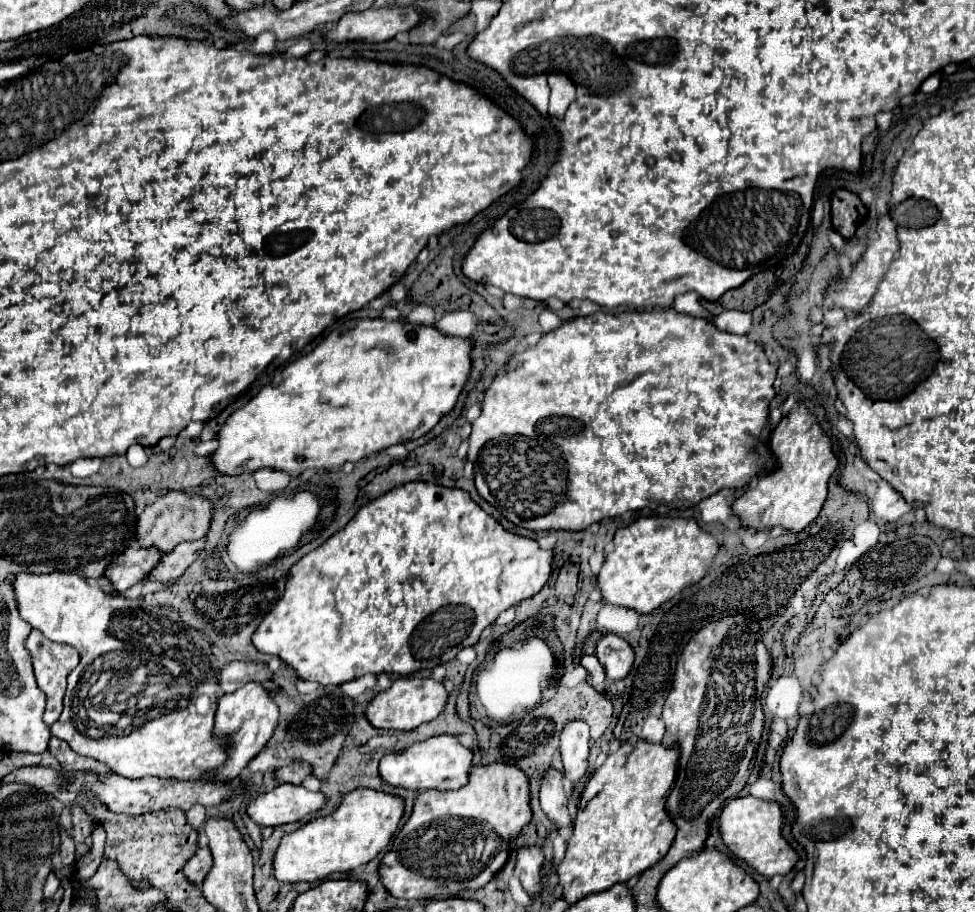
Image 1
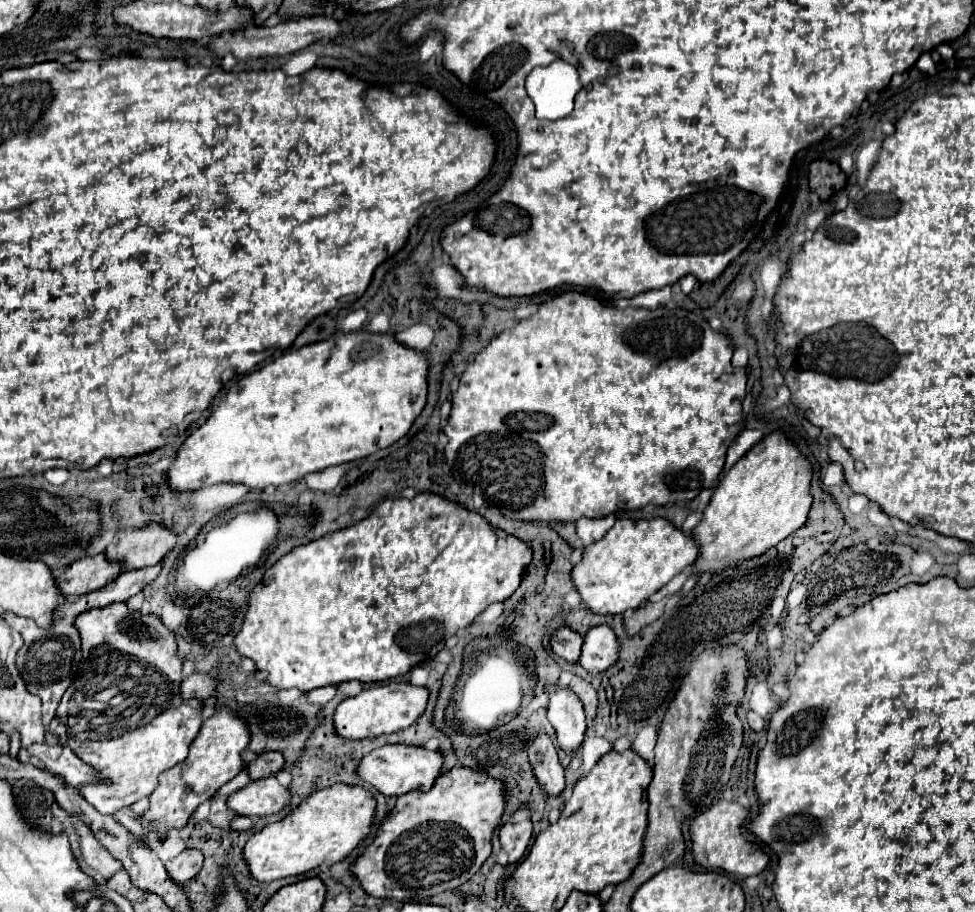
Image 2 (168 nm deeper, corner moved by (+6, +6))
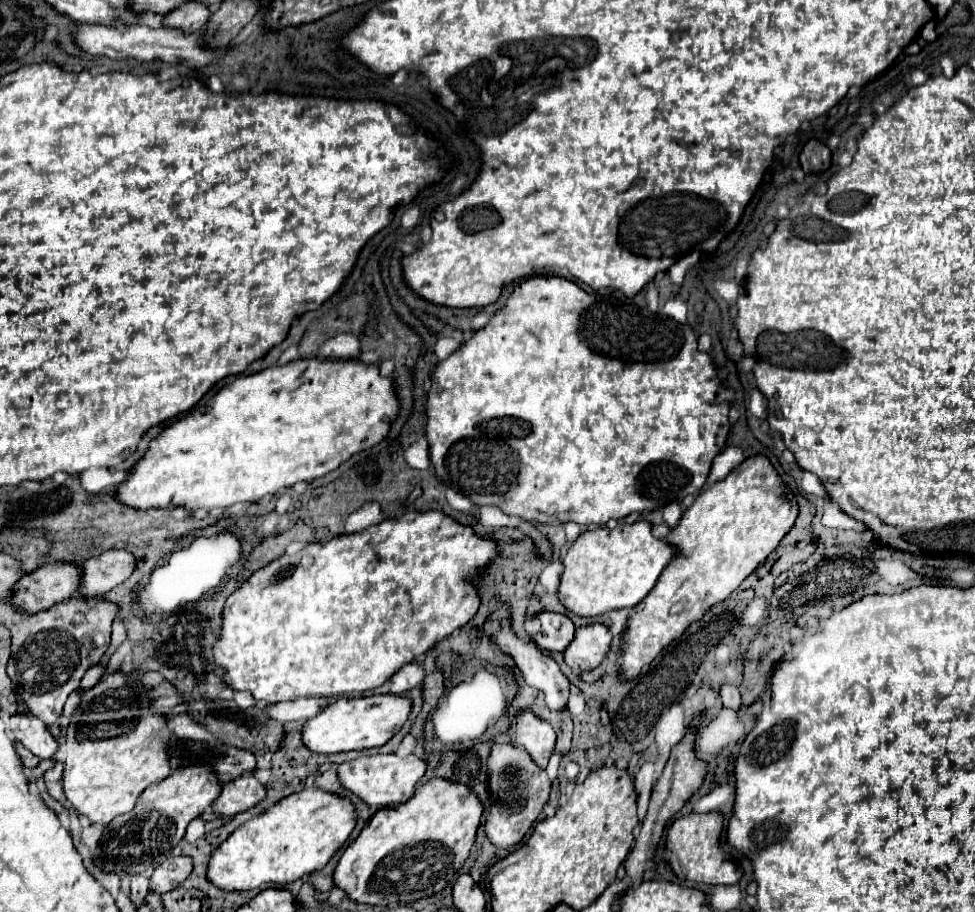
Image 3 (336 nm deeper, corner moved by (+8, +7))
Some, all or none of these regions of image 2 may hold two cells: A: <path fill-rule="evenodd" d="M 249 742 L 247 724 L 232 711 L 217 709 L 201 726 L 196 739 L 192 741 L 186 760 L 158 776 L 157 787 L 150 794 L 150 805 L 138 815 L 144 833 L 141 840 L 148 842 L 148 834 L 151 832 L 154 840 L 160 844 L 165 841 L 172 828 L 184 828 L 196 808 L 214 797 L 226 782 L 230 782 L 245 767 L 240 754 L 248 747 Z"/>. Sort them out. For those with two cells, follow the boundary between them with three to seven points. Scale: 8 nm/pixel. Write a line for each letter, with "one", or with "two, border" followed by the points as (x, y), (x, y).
A: one

